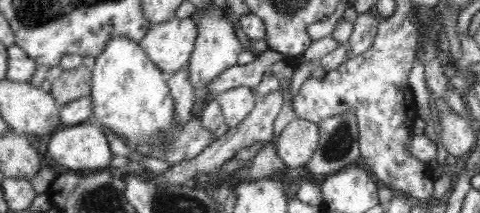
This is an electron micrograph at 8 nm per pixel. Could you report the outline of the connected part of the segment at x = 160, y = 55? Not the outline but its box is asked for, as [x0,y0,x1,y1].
[140,17,197,76]

